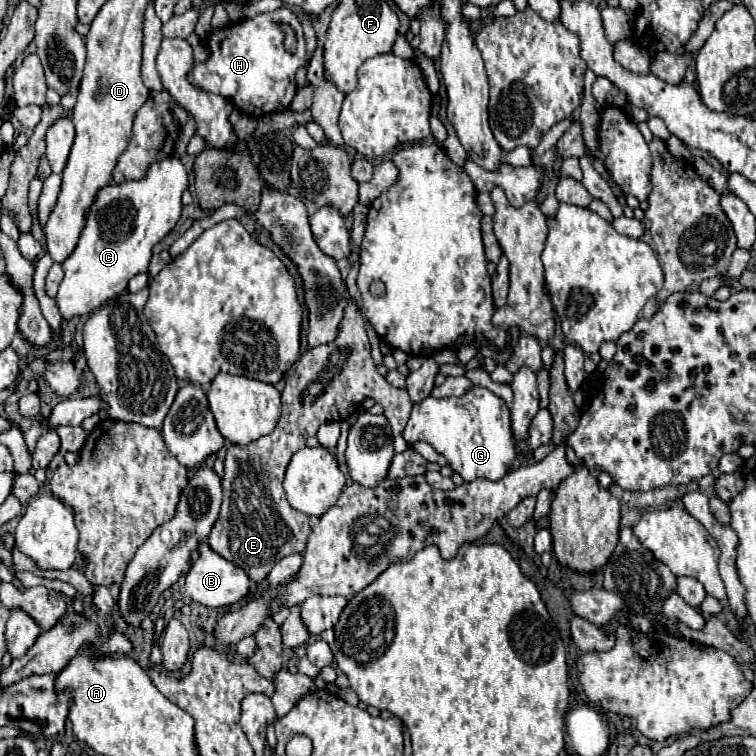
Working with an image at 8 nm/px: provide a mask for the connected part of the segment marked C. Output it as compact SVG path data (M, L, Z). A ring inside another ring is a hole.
M165 157L149 165L143 179L117 185L109 183L97 191L93 205L85 213L85 227L79 243L63 261L65 277L55 297L63 319L99 309L105 301L121 295L131 277L147 273L151 249L171 233L181 219L181 195L187 185L189 179L183 163L177 157Z

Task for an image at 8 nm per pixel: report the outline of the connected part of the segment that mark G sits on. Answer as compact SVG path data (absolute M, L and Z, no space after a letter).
M473 385L469 393L457 399L427 397L425 401L413 405L403 437L409 447L417 441L429 443L467 483L481 477L489 481L505 477L511 461L517 457L515 437L511 431L511 415L505 401L477 385Z

